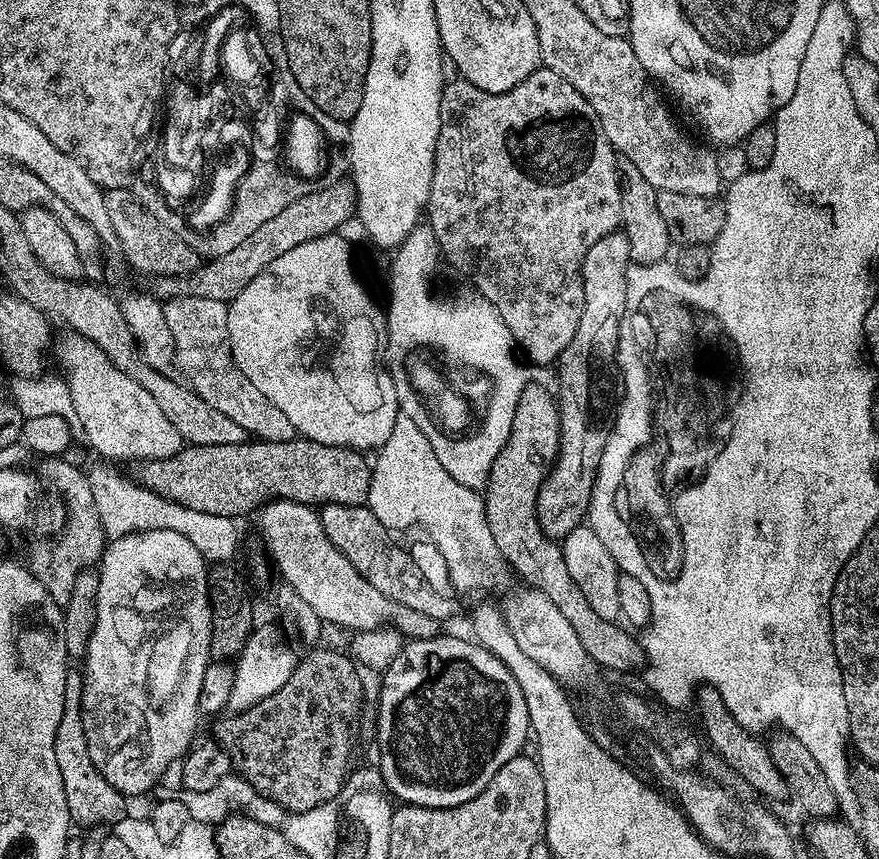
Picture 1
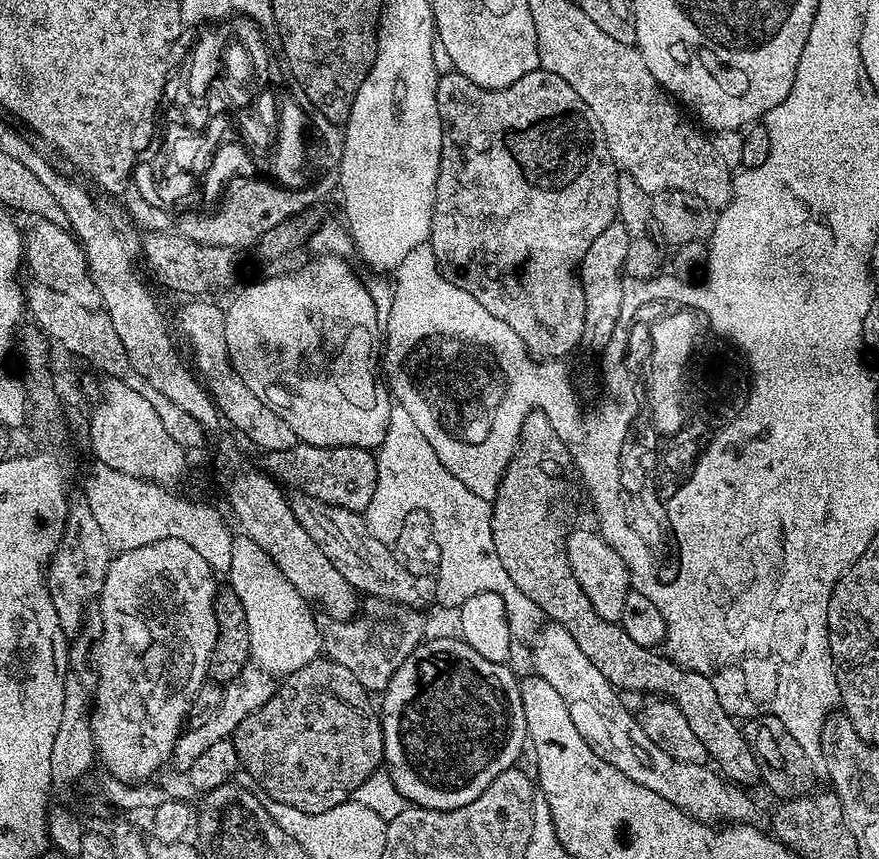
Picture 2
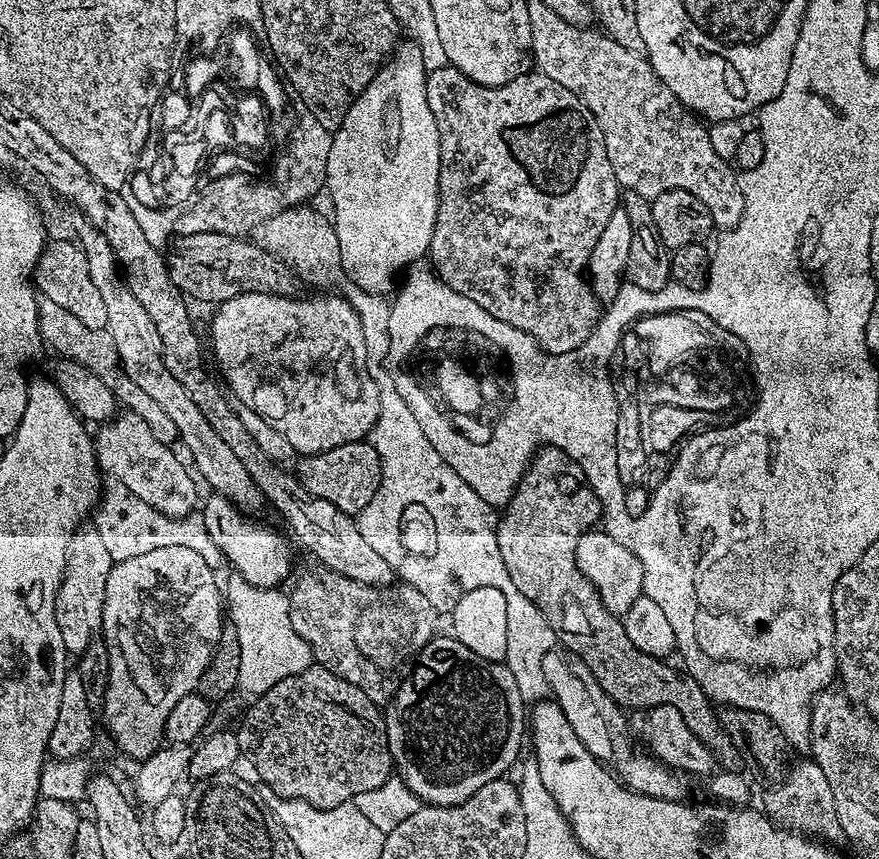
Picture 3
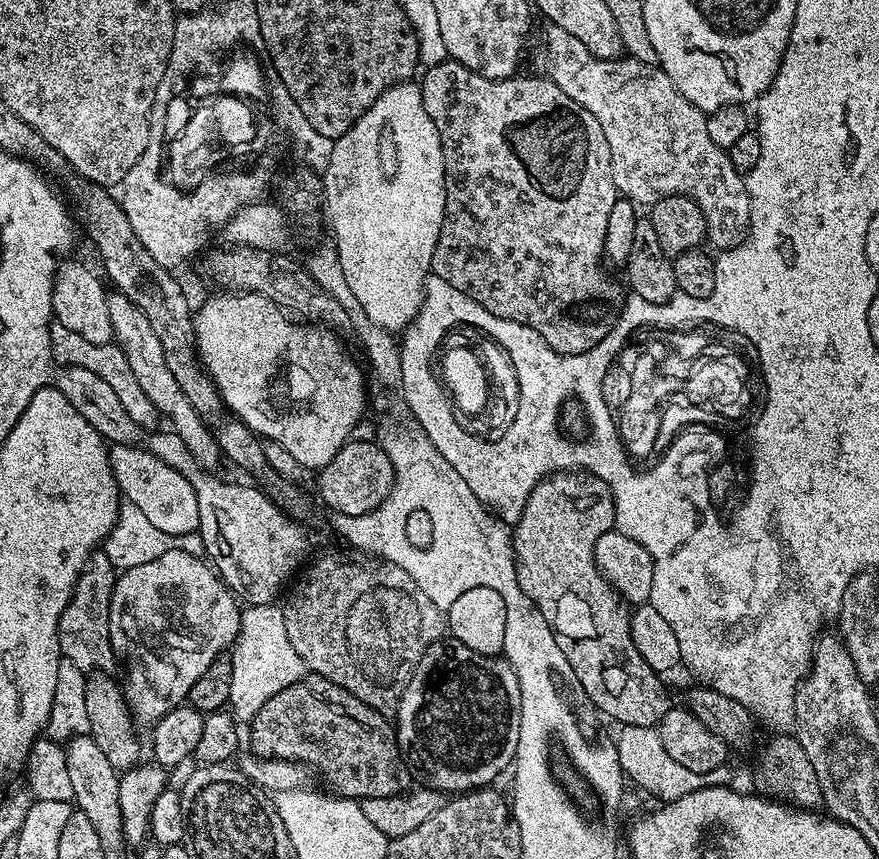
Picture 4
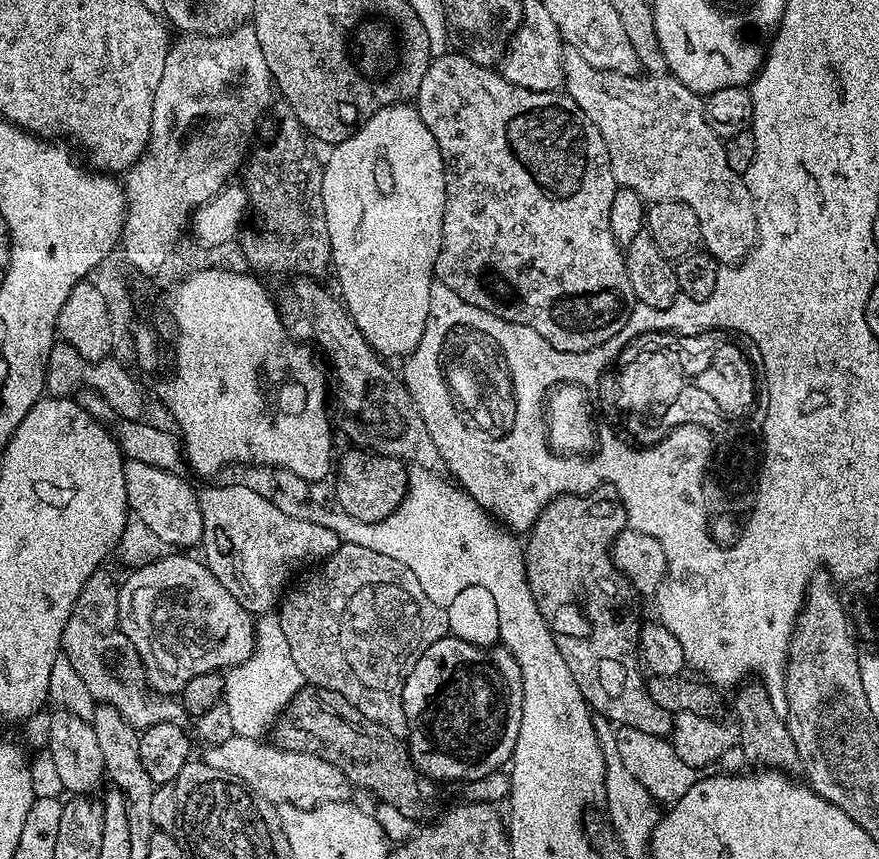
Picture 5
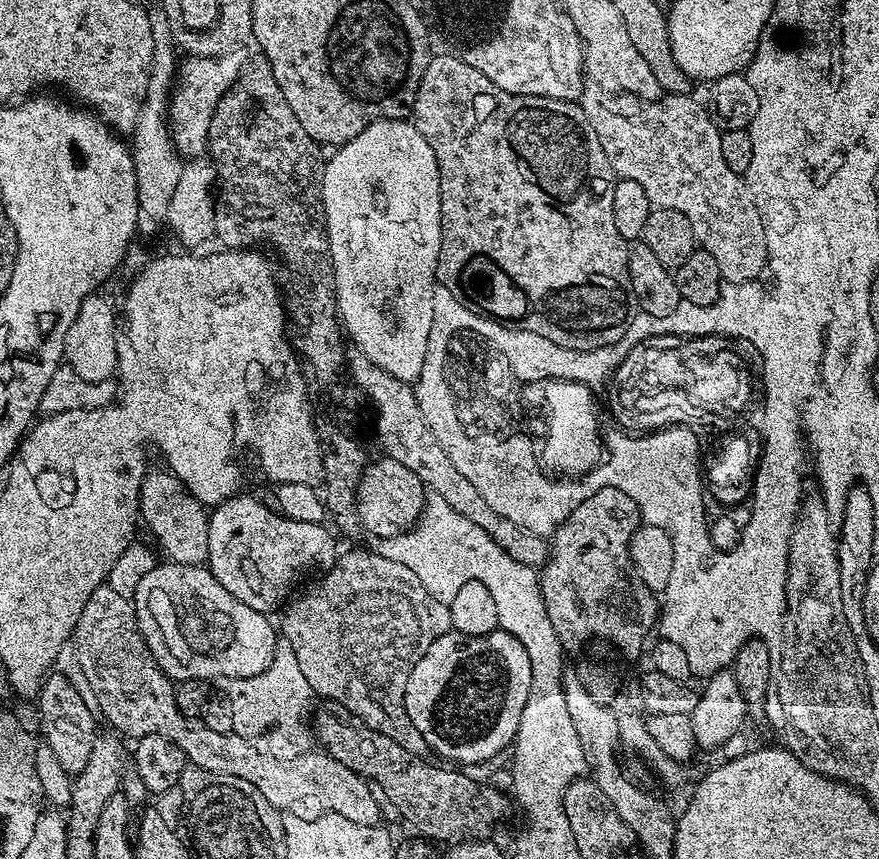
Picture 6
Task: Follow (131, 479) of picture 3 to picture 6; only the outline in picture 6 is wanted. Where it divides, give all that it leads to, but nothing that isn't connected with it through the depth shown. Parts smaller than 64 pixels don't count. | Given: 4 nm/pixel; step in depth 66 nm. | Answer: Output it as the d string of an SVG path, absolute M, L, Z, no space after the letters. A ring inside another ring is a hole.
M149 471L140 487L139 519L152 531L167 559L173 564L199 564L207 561L207 528L209 513L175 474Z

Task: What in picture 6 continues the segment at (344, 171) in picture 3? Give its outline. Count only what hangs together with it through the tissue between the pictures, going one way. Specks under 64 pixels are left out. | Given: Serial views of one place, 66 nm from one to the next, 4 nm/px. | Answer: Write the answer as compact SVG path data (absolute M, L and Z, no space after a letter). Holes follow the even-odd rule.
M411 119L375 120L362 134L350 138L350 142L339 145L327 157L325 177L323 179L324 221L328 227L330 254L334 262L334 278L336 279L336 311L340 318L347 339L354 343L355 351L366 354L374 366L386 370L394 378L405 382L415 382L422 374L422 362L426 358L426 342L430 342L430 322L434 322L434 290L436 289L436 263L440 253L440 175L438 162L434 158L434 150L430 150L430 142L422 138L422 134Z

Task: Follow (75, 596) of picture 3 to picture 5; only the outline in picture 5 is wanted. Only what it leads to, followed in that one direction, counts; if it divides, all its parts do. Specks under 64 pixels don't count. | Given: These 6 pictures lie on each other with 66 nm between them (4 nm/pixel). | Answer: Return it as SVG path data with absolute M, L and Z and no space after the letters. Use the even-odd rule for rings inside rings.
M101 570L82 586L78 594L78 602L74 602L74 610L66 622L66 630L62 630L62 642L60 647L62 655L70 658L70 666L78 673L78 678L86 682L86 690L91 694L97 705L112 707L126 720L126 722L137 730L143 730L155 724L179 724L183 725L186 713L179 699L153 694L148 686L148 680L144 676L144 664L140 661L138 650L124 636L120 630L120 590L117 581L112 581L112 576L107 570Z

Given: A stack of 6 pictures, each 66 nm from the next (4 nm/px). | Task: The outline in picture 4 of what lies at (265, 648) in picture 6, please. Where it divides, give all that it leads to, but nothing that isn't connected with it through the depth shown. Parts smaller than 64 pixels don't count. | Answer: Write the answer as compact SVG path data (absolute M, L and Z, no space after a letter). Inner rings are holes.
M174 547L152 562L117 575L110 638L113 649L124 655L123 698L137 725L157 724L167 712L185 703L190 686L237 641L241 605L220 576L199 559L199 555Z

